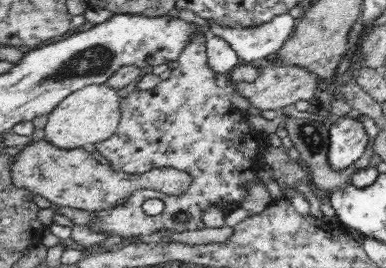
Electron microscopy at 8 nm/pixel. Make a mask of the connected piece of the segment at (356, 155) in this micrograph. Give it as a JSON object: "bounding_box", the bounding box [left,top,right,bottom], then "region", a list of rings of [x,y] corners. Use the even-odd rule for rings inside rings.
{"bounding_box":[328,112,368,171],"region":[[[356,112],[338,117],[328,125],[328,163],[334,171],[344,171],[362,157],[368,147],[368,134],[360,120],[354,118]]]}

